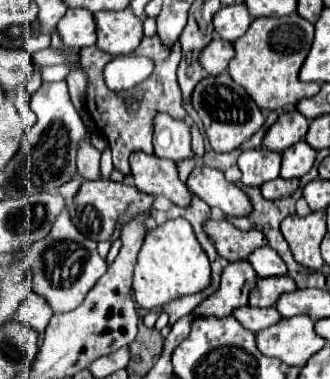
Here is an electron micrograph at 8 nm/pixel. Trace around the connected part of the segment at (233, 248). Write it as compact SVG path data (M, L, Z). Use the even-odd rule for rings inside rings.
M226 219L204 221L204 231L214 241L218 255L228 261L246 259L254 249L266 245L266 237L260 231L240 231Z

